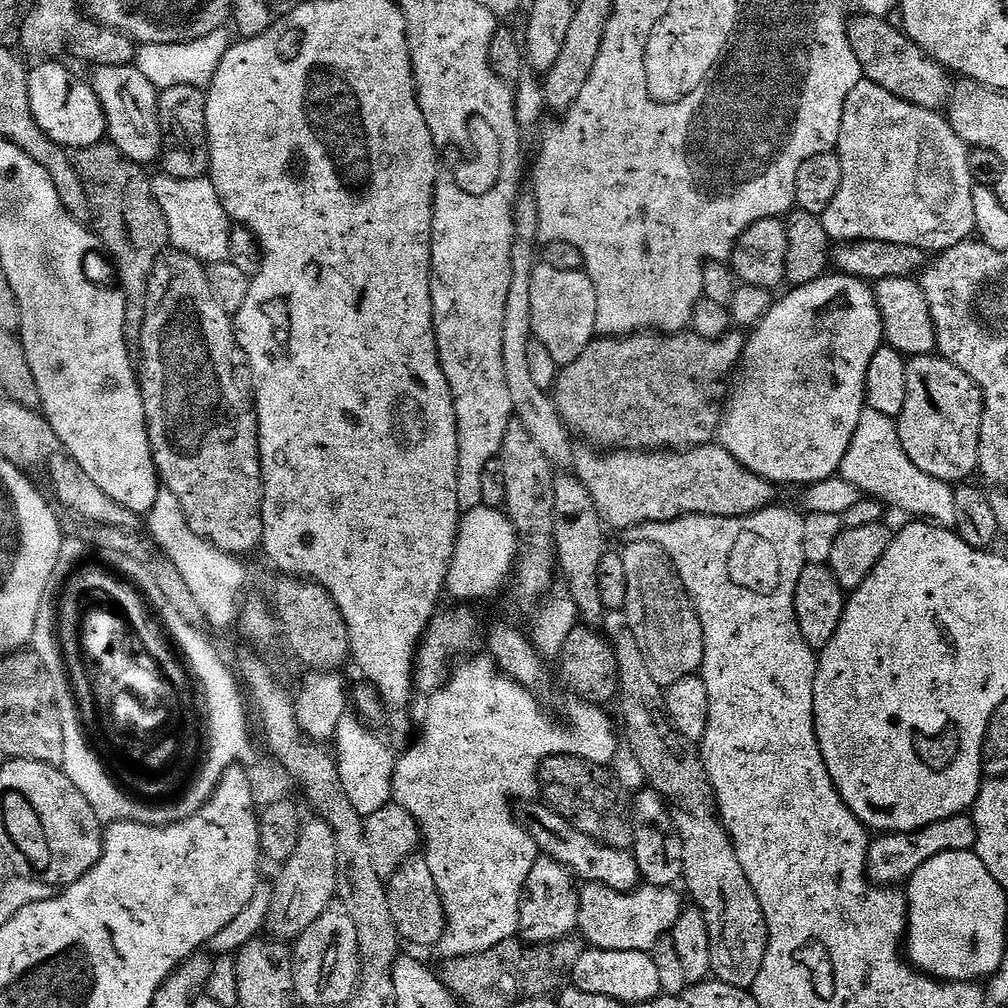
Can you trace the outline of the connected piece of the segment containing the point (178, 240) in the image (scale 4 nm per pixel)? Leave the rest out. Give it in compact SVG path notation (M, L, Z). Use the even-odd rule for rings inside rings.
M163 174L157 177L152 180L152 193L158 206L162 206L162 214L166 214L171 247L203 260L205 265L227 260L232 233L230 217L211 179L175 180Z

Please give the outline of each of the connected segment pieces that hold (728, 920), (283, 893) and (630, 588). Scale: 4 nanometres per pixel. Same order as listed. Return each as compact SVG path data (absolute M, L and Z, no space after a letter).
M692 810L675 813L676 832L680 835L678 863L682 884L692 895L691 903L706 918L706 930L710 938L710 966L712 976L735 988L751 989L762 970L768 945L768 927L764 911L742 870L732 846L732 839L724 831L719 819L711 820Z
M319 818L305 819L300 841L290 858L279 869L272 884L266 932L281 942L295 941L322 913L329 911L336 894L336 847L334 830Z
M632 542L629 545L622 552L626 568L626 606L622 616L628 619L627 631L638 642L638 650L642 650L650 678L667 686L678 682L678 678L697 675L704 667L704 635L682 578L666 550L657 544Z

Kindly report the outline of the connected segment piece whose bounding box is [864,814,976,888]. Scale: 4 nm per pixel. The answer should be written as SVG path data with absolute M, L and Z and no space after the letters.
M971 815L951 816L913 832L885 832L877 835L868 845L864 871L869 885L878 888L907 885L909 878L930 858L947 852L971 852L976 846L976 824Z

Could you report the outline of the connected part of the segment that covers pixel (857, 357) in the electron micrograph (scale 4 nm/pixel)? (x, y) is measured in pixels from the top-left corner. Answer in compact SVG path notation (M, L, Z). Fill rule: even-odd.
M825 274L819 280L810 282L801 288L792 288L784 297L777 299L763 320L751 329L747 337L744 354L740 357L740 363L734 373L734 379L730 384L730 395L724 402L724 415L720 421L718 443L726 449L738 463L746 466L754 474L758 474L763 480L771 480L773 485L800 484L807 486L817 484L819 480L833 479L839 473L842 458L846 458L846 450L854 438L854 430L858 430L858 422L862 418L864 409L864 383L866 382L866 370L870 366L870 358L882 346L884 340L884 323L880 317L880 311L876 305L875 291L865 281L853 276L841 276L839 274Z

